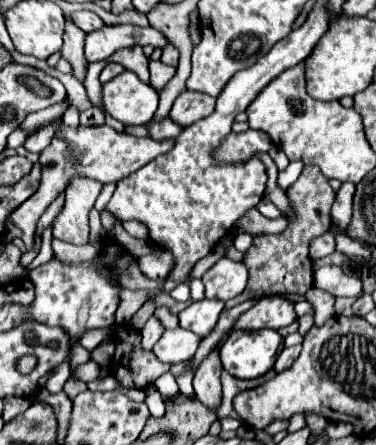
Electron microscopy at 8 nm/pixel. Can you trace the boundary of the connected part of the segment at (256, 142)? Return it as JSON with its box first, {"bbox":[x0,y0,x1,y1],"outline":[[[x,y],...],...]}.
{"bbox":[213,130,272,163],"outline":[[[248,130],[240,134],[231,132],[215,149],[213,155],[217,163],[246,162],[260,152],[268,152],[270,148],[272,148],[272,140],[268,140],[264,132],[256,132],[256,130]]]}

